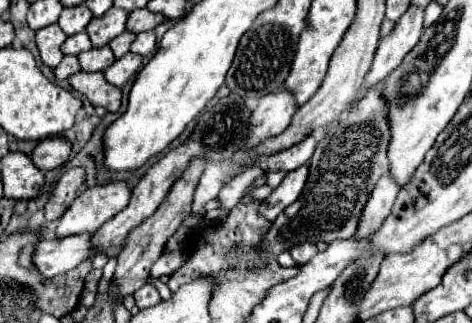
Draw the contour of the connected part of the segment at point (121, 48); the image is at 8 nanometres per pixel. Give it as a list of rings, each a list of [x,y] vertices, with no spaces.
[[[123,31],[121,35],[117,35],[117,37],[115,37],[115,39],[109,43],[109,47],[113,49],[113,53],[115,53],[115,57],[117,57],[117,59],[129,53],[129,47],[131,47],[133,39],[135,39],[135,35],[133,35],[133,33]]]

